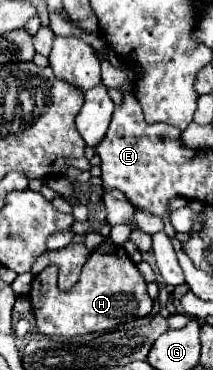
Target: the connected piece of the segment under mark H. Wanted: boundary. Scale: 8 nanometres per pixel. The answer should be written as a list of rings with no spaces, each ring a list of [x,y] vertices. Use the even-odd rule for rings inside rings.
[[[102,243],[98,249],[94,249],[82,267],[78,283],[70,291],[60,291],[56,283],[58,283],[58,267],[50,265],[40,275],[34,277],[32,291],[30,291],[30,303],[32,303],[34,317],[36,317],[36,329],[38,329],[38,333],[48,335],[48,337],[52,337],[52,335],[72,337],[72,335],[86,335],[92,331],[104,331],[104,329],[122,325],[126,321],[144,317],[152,311],[152,299],[146,291],[146,281],[144,281],[142,273],[138,271],[136,263],[126,255],[122,245]]]

